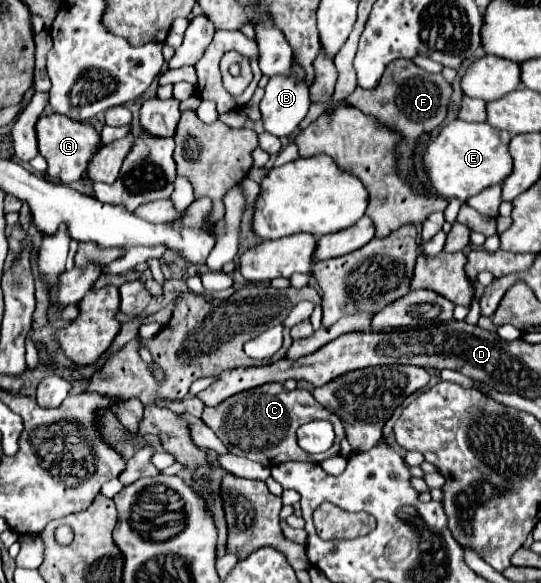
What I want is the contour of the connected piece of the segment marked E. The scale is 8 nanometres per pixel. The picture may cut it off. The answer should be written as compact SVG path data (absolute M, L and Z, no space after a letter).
M454 120L446 124L436 138L424 146L422 170L430 180L430 186L440 196L454 196L468 200L480 190L500 184L512 170L512 158L508 154L510 134L490 128L488 122L462 122Z

